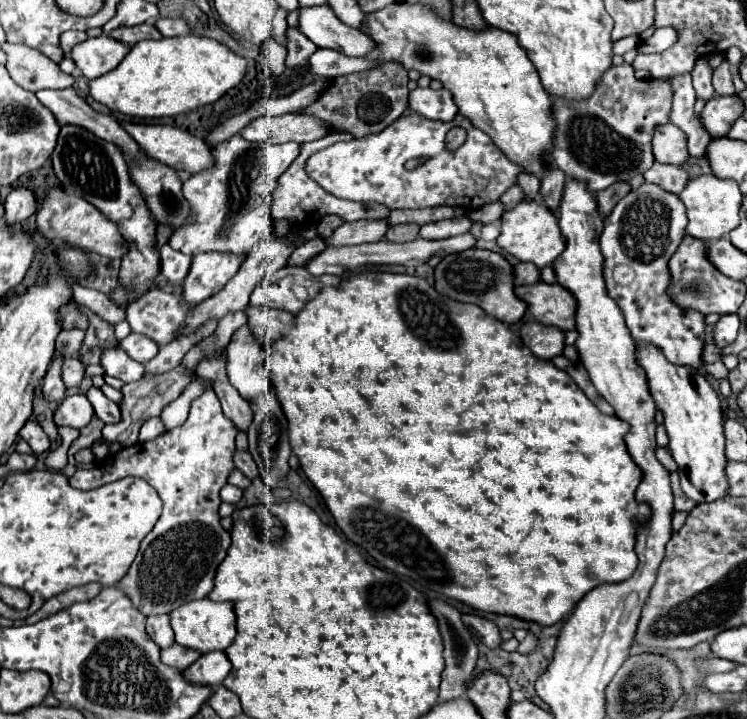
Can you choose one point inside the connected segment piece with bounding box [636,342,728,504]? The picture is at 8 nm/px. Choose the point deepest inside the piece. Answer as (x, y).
(692, 409)

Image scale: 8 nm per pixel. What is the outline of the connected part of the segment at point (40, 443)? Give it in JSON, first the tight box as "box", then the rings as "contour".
{"box":[20,420,50,454],"contour":[[[28,420],[28,422],[22,426],[20,438],[24,438],[36,454],[42,454],[42,452],[46,452],[46,450],[50,448],[48,436],[46,436],[44,430],[40,428],[40,424],[34,422],[34,420]]]}

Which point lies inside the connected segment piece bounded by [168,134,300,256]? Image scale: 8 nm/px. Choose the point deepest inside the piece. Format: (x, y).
(230, 203)

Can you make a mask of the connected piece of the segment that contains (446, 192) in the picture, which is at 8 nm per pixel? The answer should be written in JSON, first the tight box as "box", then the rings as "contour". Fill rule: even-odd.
{"box":[306,112,524,210],"contour":[[[412,112],[400,116],[378,134],[338,142],[316,152],[308,160],[306,172],[330,194],[352,202],[376,202],[390,210],[436,206],[478,210],[486,204],[498,202],[510,186],[516,186],[518,174],[522,174],[524,168],[508,160],[490,136],[474,128],[462,114],[450,122],[440,122]],[[452,126],[468,130],[466,142],[456,150],[446,148],[446,132]],[[412,158],[422,158],[424,162],[416,168],[406,168],[406,162]]]}

